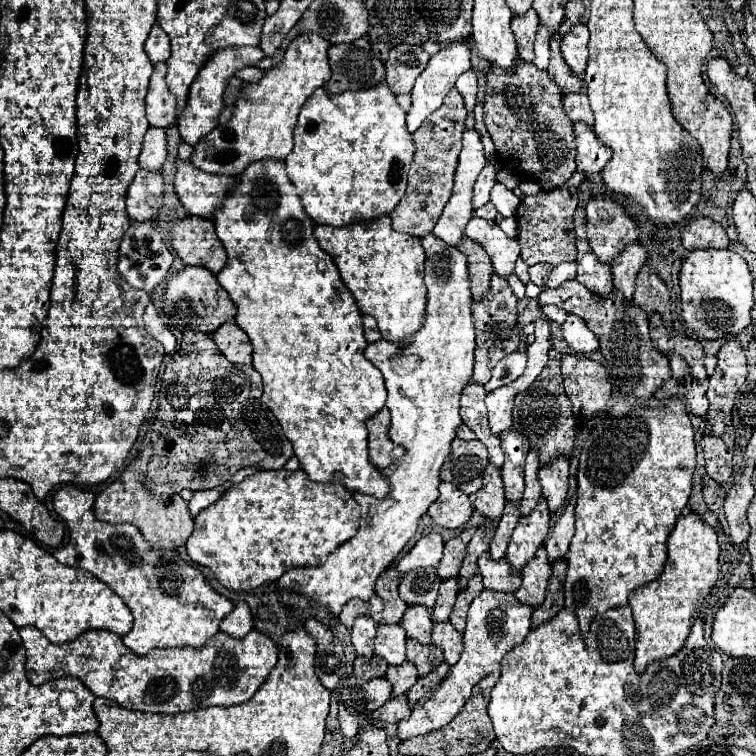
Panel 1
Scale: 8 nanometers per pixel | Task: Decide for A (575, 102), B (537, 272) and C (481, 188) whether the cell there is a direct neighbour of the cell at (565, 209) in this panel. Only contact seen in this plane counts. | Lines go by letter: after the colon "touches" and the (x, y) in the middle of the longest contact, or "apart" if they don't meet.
A: apart
B: touches (542, 262)
C: apart

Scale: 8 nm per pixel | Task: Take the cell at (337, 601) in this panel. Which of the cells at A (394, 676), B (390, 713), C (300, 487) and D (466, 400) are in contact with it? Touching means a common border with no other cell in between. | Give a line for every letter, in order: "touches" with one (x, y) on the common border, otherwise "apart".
A: apart
B: apart
C: touches (330, 553)
D: touches (459, 402)

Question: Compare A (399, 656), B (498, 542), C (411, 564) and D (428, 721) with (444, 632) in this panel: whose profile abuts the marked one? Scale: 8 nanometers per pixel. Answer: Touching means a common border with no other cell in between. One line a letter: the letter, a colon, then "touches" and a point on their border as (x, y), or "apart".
A: apart
B: apart
C: apart
D: touches (461, 652)

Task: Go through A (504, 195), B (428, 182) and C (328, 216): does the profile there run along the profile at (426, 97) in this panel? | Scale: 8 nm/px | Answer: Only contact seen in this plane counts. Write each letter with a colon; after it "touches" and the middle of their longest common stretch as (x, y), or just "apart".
A: apart
B: touches (433, 111)
C: touches (405, 123)

